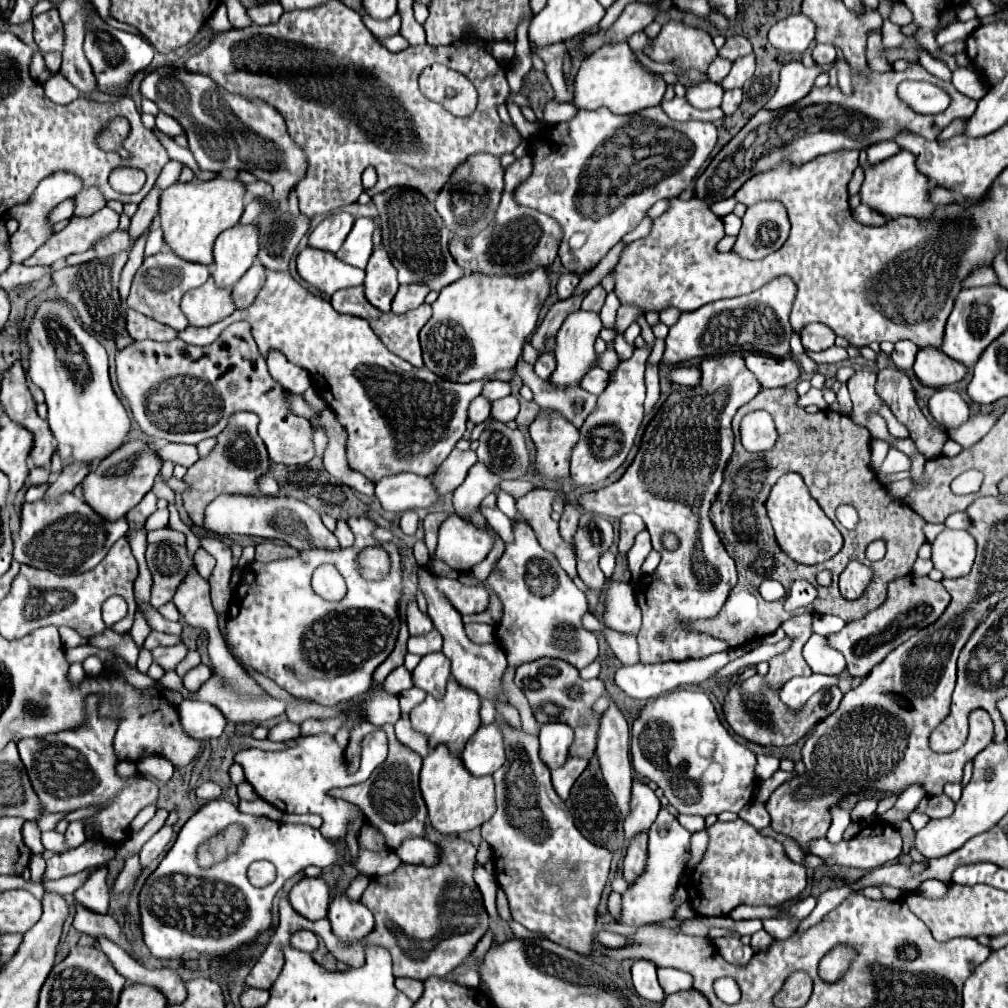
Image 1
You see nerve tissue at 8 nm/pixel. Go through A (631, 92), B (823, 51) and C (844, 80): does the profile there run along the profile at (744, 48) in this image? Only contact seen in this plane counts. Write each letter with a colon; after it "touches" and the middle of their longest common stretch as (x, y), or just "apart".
A: apart
B: apart
C: apart

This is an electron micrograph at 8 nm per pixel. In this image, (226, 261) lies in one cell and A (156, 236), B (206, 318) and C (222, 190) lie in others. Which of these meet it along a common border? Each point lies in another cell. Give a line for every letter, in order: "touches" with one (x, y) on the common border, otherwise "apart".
A: apart
B: touches (219, 286)
C: touches (215, 240)

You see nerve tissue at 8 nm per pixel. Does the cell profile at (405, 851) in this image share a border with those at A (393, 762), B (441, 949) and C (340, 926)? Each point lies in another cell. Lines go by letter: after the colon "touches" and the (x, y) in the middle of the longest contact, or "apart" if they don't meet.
A: touches (406, 839)
B: touches (422, 863)
C: apart

